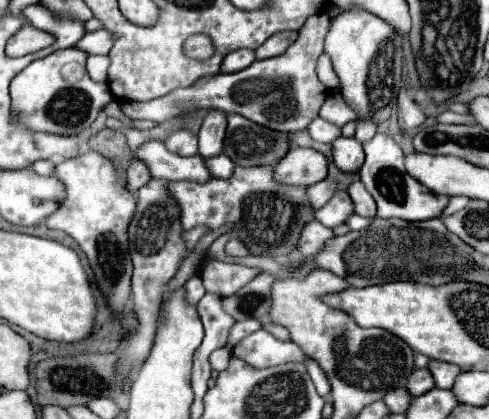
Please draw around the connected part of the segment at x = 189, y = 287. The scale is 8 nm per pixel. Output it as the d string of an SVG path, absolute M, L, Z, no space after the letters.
M194 274L194 276L184 284L184 288L186 288L186 300L192 302L192 304L198 304L198 300L200 300L200 298L204 296L204 292L206 292L198 274Z

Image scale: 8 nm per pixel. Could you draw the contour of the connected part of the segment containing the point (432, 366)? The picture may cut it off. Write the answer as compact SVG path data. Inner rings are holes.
M430 360L428 370L432 372L432 376L434 376L438 388L452 388L454 382L456 382L456 376L462 372L456 364L438 362L438 360Z

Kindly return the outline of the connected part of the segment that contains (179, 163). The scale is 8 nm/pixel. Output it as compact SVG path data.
M152 140L152 142L144 142L140 148L134 150L134 158L142 160L152 178L166 178L170 182L176 180L196 180L196 182L204 182L210 178L202 156L178 156L174 152L170 152L164 142Z

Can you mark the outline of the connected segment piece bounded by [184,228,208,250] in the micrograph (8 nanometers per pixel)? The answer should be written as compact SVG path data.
M194 228L190 232L184 232L184 242L186 242L186 248L188 250L194 250L194 246L198 244L198 240L206 234L208 230L206 228Z

